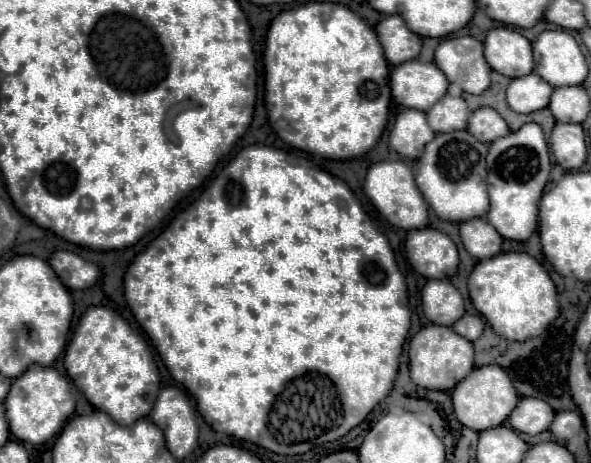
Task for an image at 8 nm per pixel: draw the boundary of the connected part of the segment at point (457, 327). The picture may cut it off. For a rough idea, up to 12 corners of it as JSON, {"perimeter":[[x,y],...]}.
{"perimeter":[[464,315],[452,329],[470,341],[484,331],[484,319]]}

